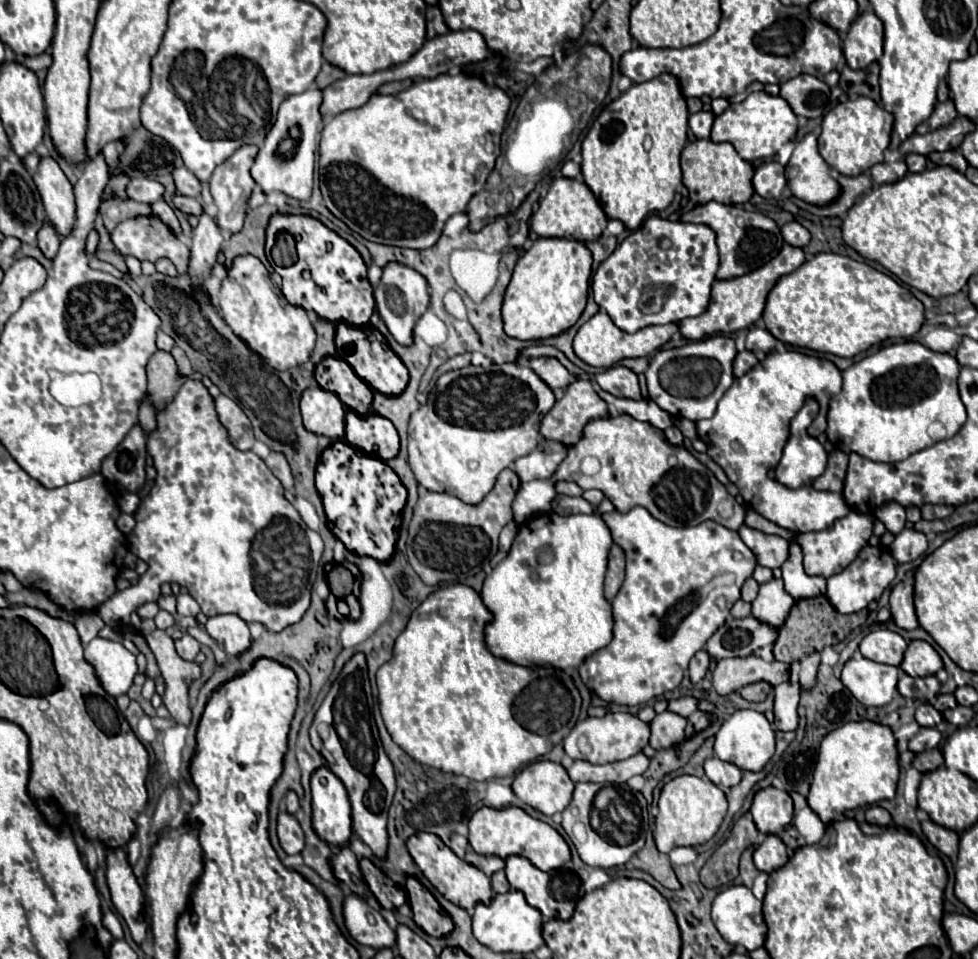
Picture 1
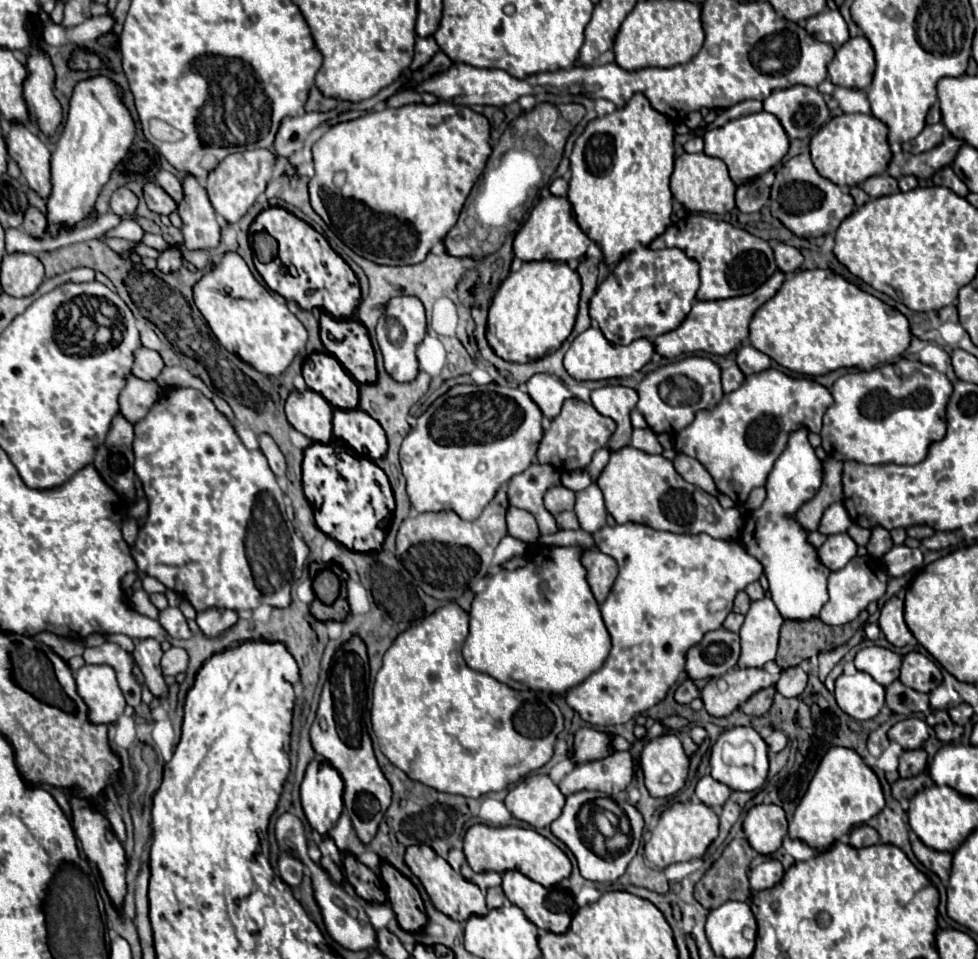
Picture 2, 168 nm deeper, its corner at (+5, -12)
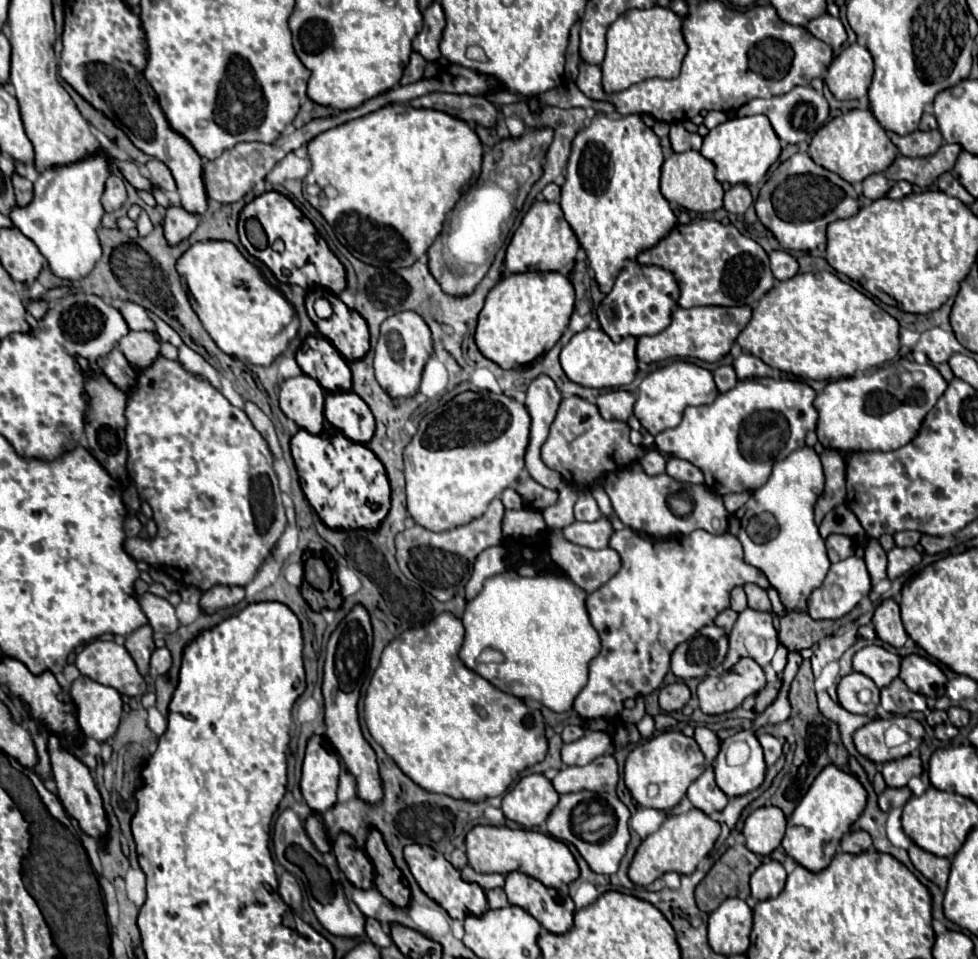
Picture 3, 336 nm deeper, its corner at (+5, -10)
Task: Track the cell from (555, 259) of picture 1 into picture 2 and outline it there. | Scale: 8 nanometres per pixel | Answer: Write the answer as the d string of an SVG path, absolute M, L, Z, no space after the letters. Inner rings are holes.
M526 262L518 272L512 272L496 290L490 312L488 312L488 326L486 326L486 340L490 348L508 362L532 362L538 360L554 350L560 348L560 344L570 336L576 314L578 314L578 296L580 296L580 276L570 270L564 262Z

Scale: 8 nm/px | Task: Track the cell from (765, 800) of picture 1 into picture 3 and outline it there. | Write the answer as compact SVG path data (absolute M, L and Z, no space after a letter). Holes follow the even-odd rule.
M764 806L754 810L746 822L742 834L746 836L746 846L760 856L772 854L780 846L786 830L786 816L776 806Z

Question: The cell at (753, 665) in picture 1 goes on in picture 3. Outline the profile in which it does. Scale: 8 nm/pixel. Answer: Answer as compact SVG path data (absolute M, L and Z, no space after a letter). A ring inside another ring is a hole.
M744 658L742 674L730 670L722 676L708 676L698 686L698 702L704 714L724 714L738 706L748 696L758 694L766 686L766 676L762 668L752 662L752 658Z

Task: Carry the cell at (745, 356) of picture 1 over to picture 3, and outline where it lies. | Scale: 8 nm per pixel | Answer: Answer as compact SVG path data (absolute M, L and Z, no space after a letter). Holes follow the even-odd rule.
M718 366L714 370L714 380L716 380L716 386L720 392L728 392L728 390L732 390L732 386L736 386L738 376L732 366Z

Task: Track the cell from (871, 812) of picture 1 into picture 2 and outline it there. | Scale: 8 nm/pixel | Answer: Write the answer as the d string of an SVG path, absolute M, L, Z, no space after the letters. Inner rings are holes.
M862 824L862 826L856 826L856 828L850 832L850 836L848 836L846 842L852 844L852 848L864 848L864 846L874 846L874 844L878 844L880 838L878 838L878 832L876 832L874 828Z

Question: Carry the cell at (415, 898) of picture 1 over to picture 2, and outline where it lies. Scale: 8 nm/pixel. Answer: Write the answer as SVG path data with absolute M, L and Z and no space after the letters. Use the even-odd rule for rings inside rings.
M384 860L380 862L380 876L388 888L388 904L392 906L398 924L408 932L422 930L426 924L426 914L416 886Z

